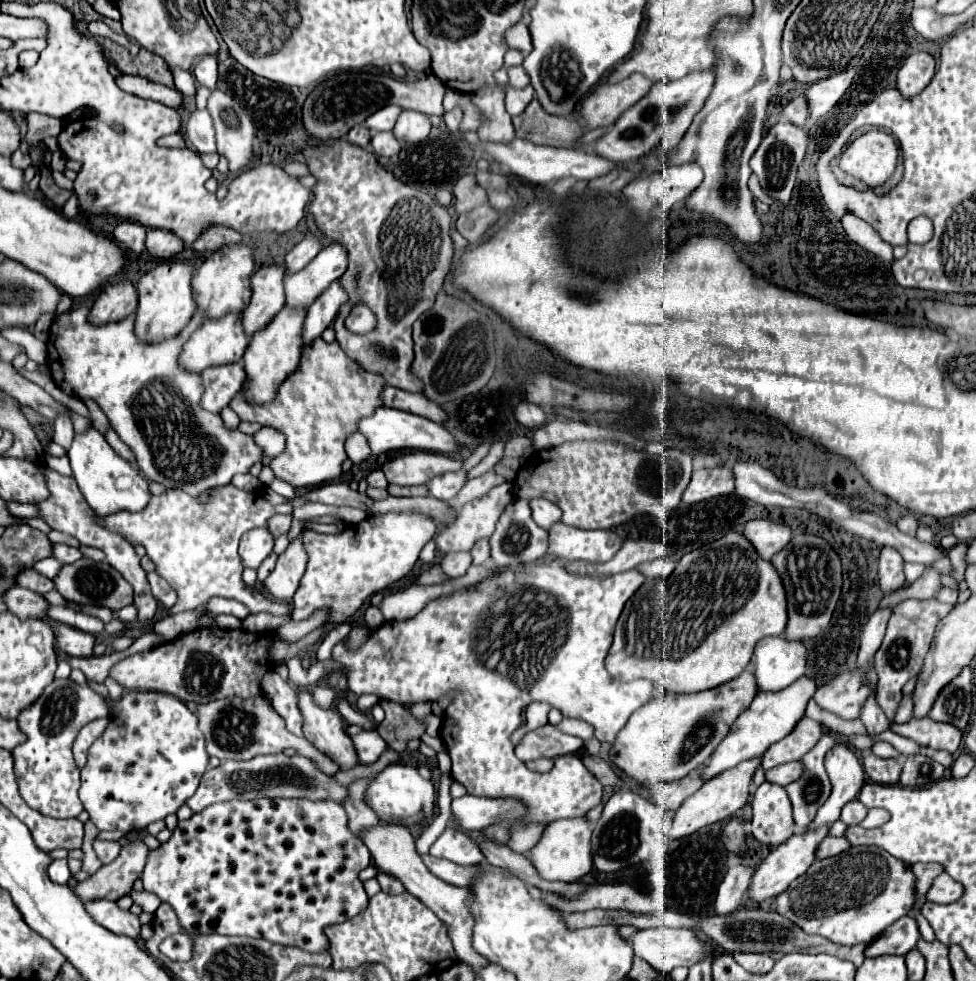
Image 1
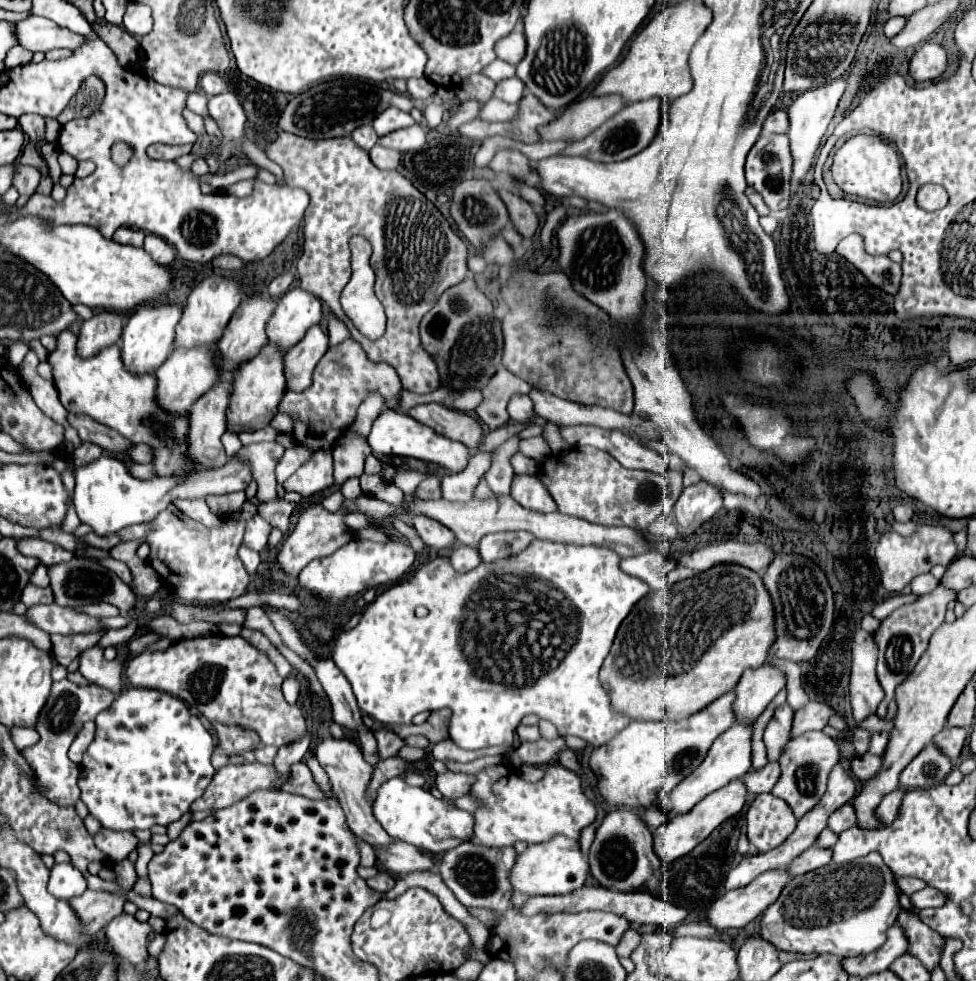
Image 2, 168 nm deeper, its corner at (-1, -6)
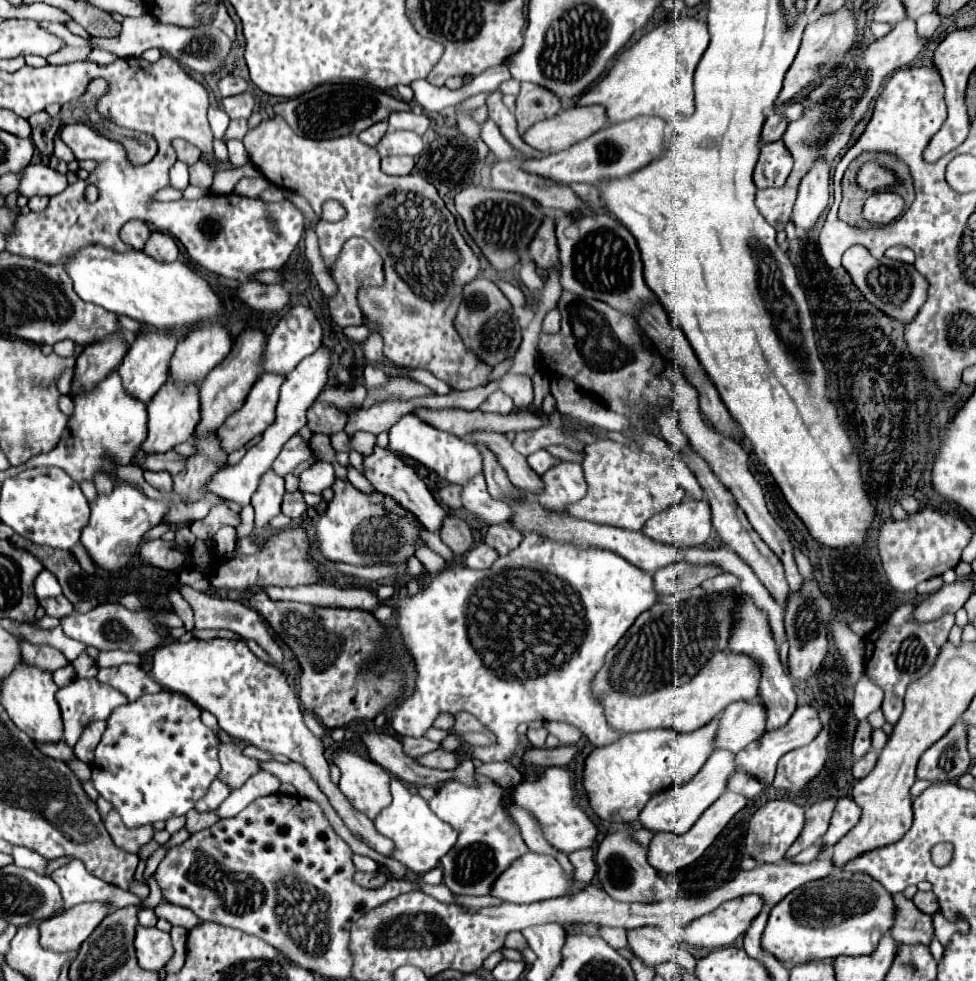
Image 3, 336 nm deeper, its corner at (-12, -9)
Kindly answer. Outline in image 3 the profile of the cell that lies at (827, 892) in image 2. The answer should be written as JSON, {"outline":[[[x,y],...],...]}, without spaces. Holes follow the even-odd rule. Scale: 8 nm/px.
{"outline":[[[855,873],[825,877],[805,883],[771,909],[761,947],[781,963],[809,963],[839,955],[867,955],[877,949],[881,935],[891,929],[893,917],[893,897],[869,875]]]}

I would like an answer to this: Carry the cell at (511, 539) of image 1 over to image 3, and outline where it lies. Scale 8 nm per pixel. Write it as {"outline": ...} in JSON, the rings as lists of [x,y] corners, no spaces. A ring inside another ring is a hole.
{"outline":[[[491,525],[485,535],[485,543],[493,549],[497,549],[501,555],[507,555],[521,543],[523,535],[519,529],[509,525]]]}

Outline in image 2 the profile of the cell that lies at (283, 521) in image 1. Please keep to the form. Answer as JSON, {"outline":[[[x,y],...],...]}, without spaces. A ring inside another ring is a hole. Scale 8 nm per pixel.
{"outline":[[[278,498],[278,500],[274,500],[274,502],[260,504],[260,508],[258,508],[258,514],[260,514],[272,528],[278,528],[278,530],[282,530],[282,532],[288,532],[290,514],[292,514],[292,512],[294,512],[294,504],[282,500],[282,498]]]}

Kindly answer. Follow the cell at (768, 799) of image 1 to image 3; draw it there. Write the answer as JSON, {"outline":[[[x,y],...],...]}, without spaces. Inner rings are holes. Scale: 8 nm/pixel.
{"outline":[[[775,799],[763,803],[751,817],[749,829],[747,829],[747,839],[745,839],[745,851],[749,857],[753,857],[759,863],[779,863],[783,861],[787,849],[795,843],[799,837],[803,825],[805,825],[805,809],[799,807],[793,801],[787,799]]]}

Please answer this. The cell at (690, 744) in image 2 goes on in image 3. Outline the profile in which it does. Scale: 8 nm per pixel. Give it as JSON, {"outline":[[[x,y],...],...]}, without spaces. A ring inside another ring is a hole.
{"outline":[[[717,719],[693,733],[673,733],[673,729],[639,731],[627,733],[611,745],[593,749],[583,765],[583,787],[593,813],[613,823],[633,823],[655,793],[685,785],[701,771],[713,751],[715,731]]]}

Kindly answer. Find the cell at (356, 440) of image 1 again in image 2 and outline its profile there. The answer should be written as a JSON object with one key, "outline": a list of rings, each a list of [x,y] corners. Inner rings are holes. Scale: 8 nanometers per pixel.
{"outline":[[[370,394],[370,396],[362,402],[362,406],[358,408],[358,416],[356,416],[356,420],[352,422],[350,432],[360,434],[362,438],[368,438],[370,426],[372,426],[372,422],[376,420],[376,416],[382,412],[382,408],[384,408],[384,398],[382,398],[380,394]]]}

